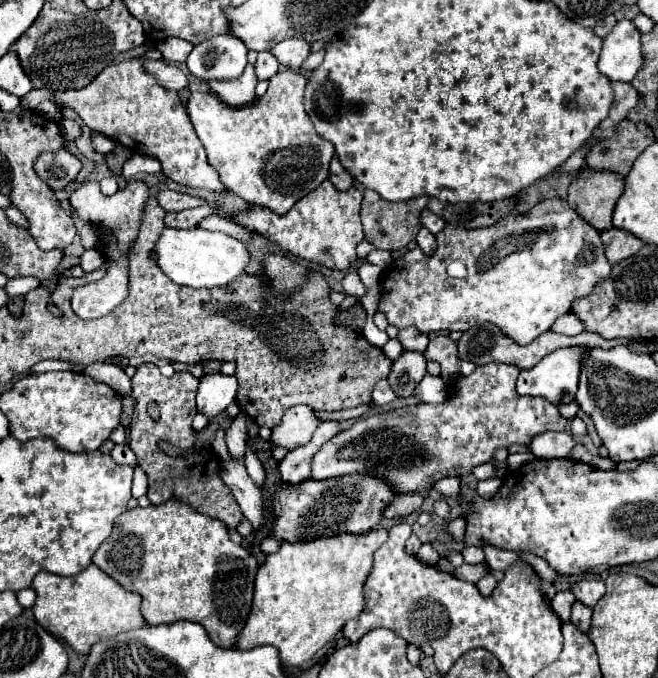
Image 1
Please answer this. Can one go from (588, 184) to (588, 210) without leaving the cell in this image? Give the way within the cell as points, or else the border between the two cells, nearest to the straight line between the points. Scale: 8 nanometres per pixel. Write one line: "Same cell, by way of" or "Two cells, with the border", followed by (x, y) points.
Same cell, by way of (591, 197)

